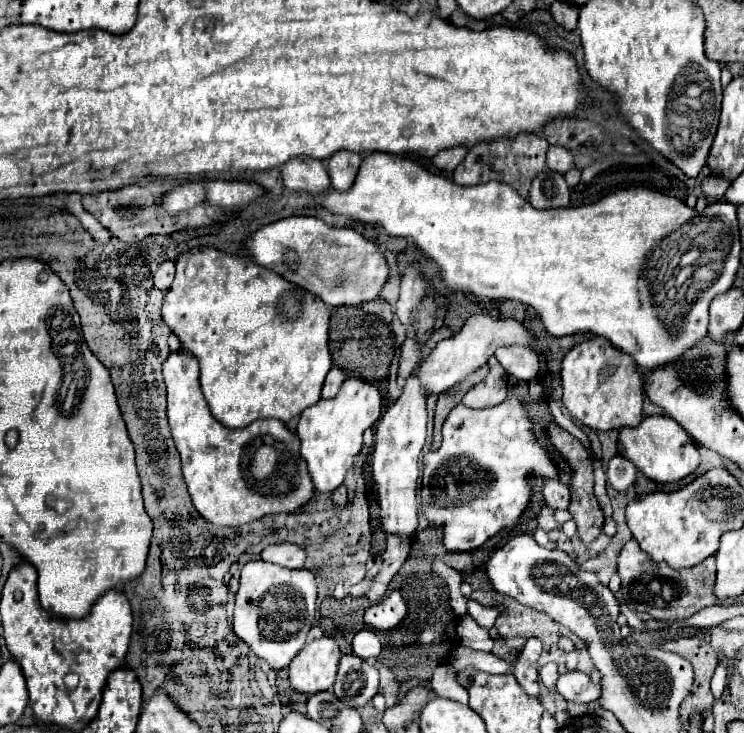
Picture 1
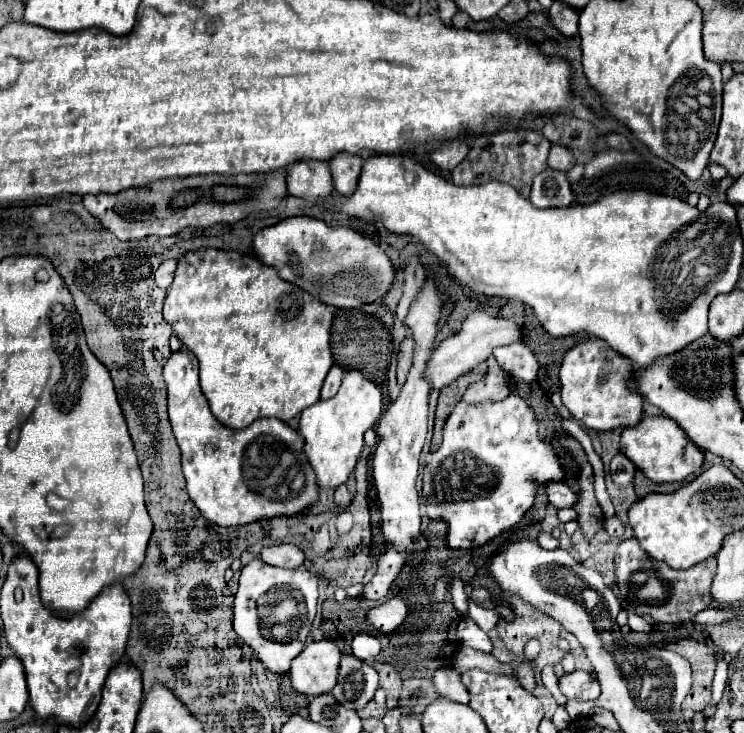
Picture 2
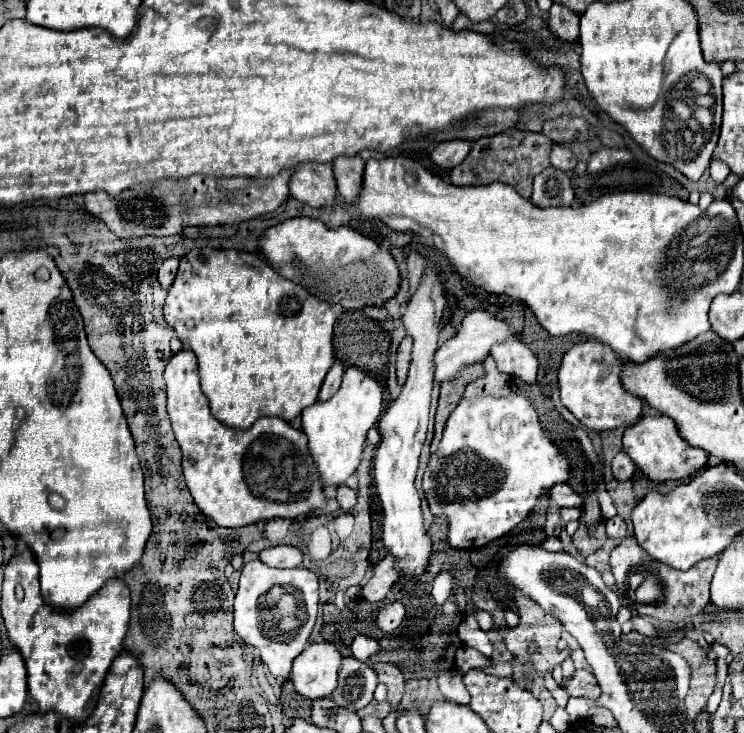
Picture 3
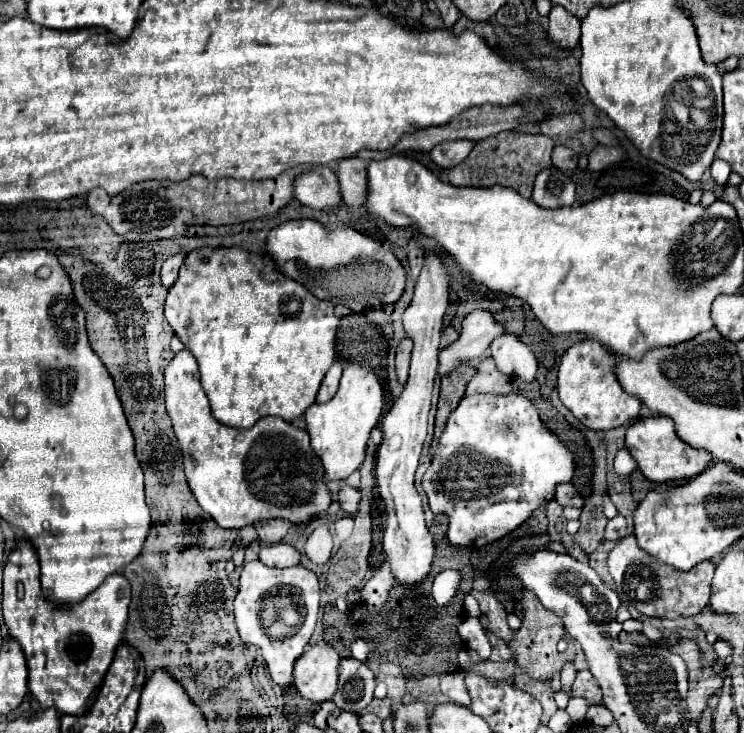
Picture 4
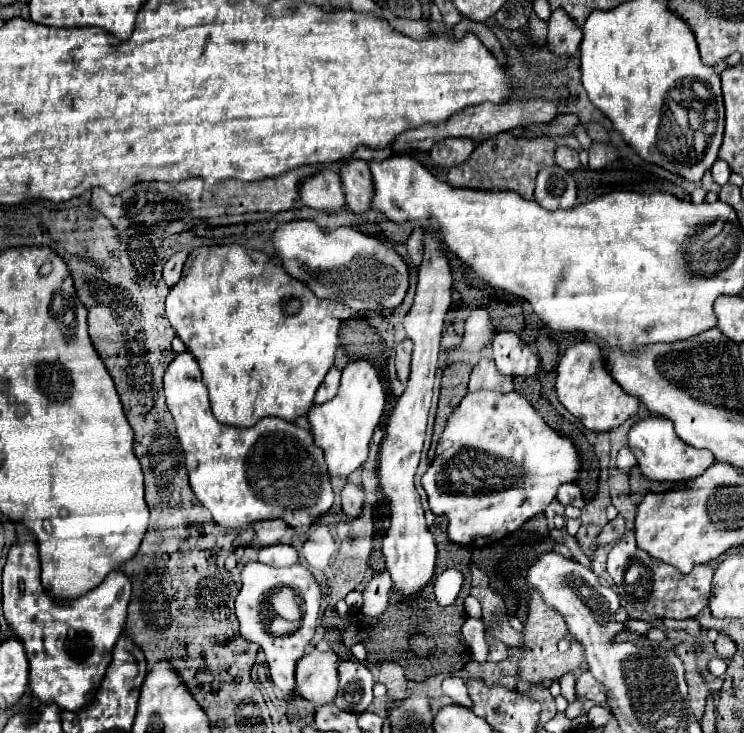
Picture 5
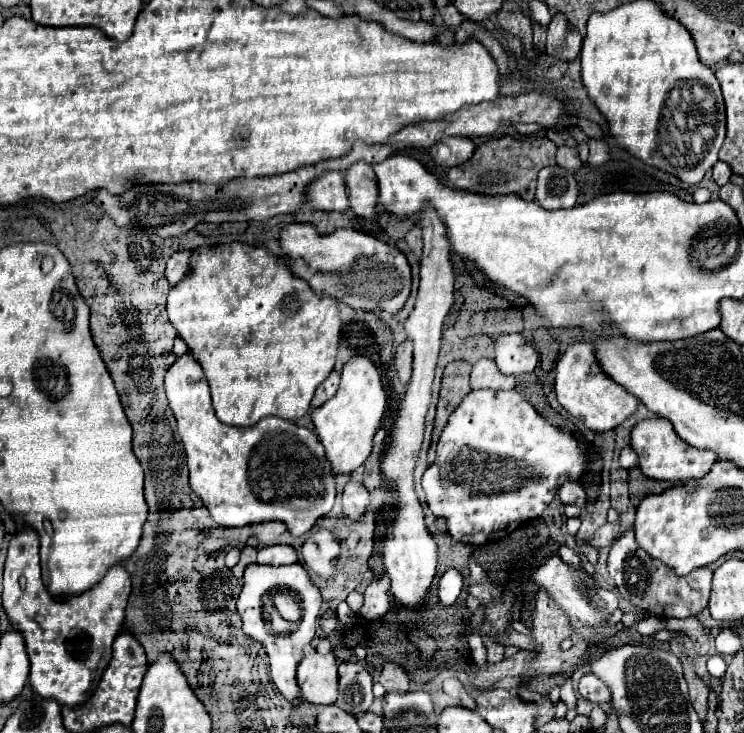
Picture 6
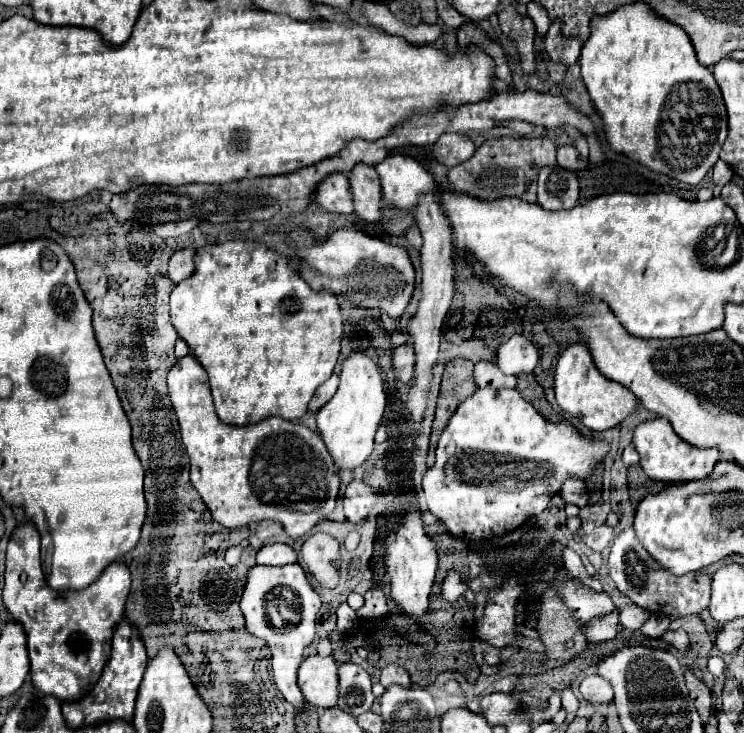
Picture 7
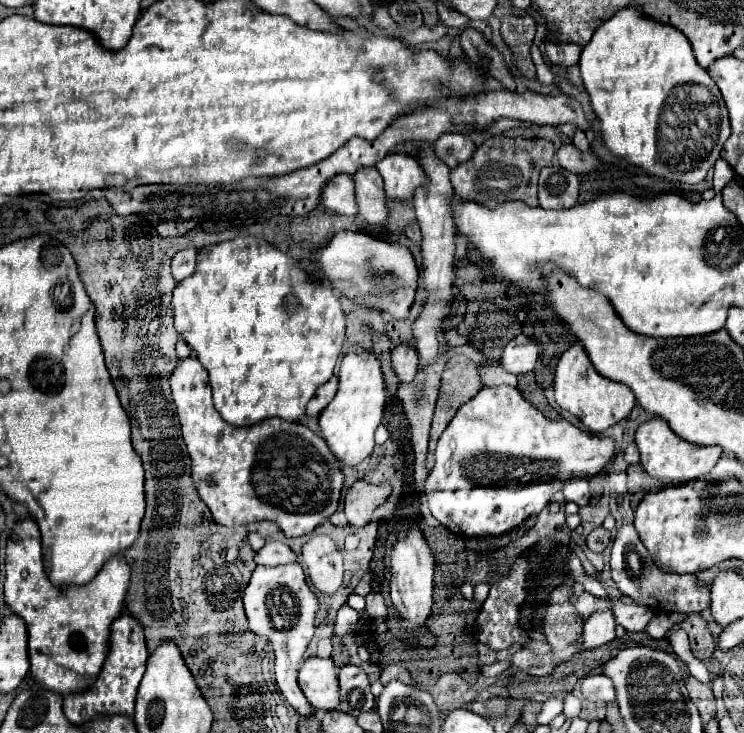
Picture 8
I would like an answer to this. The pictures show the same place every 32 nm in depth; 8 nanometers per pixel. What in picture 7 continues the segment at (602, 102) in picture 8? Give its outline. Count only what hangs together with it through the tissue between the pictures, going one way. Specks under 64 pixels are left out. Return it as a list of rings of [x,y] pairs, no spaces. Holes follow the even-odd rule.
[[[626,4],[626,6],[616,8],[616,12],[610,12],[608,16],[592,16],[590,36],[584,42],[582,54],[580,54],[580,66],[582,66],[584,86],[588,88],[588,94],[592,98],[594,108],[598,110],[598,114],[604,120],[604,130],[606,130],[608,142],[616,152],[622,152],[622,154],[630,156],[632,160],[648,166],[650,170],[662,172],[662,174],[666,174],[670,178],[676,178],[680,182],[694,184],[694,186],[702,182],[706,172],[718,162],[718,152],[720,152],[720,148],[726,140],[726,134],[728,134],[726,108],[720,108],[720,92],[718,92],[718,88],[714,90],[714,76],[712,76],[710,68],[706,68],[698,62],[690,36],[678,24],[672,24],[670,20],[664,20],[662,16],[656,16],[656,12],[652,12],[652,8],[648,8],[648,4]]]

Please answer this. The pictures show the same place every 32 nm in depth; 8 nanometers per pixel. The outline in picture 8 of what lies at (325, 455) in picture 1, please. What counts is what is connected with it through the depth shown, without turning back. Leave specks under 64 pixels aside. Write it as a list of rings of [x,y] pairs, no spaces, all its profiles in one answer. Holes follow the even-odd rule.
[[[352,346],[340,364],[340,386],[334,400],[318,414],[320,434],[326,440],[328,448],[336,456],[340,468],[358,466],[364,462],[374,448],[374,432],[382,422],[386,408],[386,392],[380,362],[370,350]]]

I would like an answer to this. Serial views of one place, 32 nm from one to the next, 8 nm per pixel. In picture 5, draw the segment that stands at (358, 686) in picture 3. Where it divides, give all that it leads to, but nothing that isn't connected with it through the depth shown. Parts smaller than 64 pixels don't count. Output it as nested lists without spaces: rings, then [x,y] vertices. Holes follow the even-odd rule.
[[[340,660],[338,666],[340,688],[334,704],[344,712],[362,714],[372,702],[374,676],[366,668],[366,664],[358,660]]]

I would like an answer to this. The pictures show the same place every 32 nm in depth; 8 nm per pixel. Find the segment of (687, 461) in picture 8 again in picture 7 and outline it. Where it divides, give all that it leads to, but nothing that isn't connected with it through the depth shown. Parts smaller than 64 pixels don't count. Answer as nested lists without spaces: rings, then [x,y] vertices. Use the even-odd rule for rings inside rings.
[[[666,418],[644,420],[634,430],[634,448],[640,454],[640,466],[652,480],[664,482],[684,482],[684,480],[700,480],[710,476],[714,464],[720,460],[716,448],[696,448],[684,442],[672,430],[672,424]]]

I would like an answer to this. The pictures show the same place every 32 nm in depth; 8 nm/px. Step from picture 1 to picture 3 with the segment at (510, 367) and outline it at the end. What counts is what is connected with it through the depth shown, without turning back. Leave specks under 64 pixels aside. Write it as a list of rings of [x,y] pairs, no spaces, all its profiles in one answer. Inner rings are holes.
[[[512,338],[508,342],[496,344],[492,348],[492,356],[498,364],[498,368],[504,374],[516,376],[528,384],[536,382],[536,372],[538,372],[538,360],[532,354],[532,350],[518,338]]]

